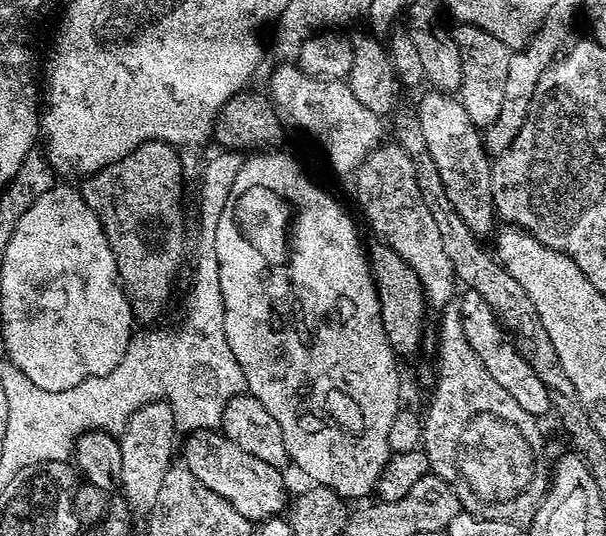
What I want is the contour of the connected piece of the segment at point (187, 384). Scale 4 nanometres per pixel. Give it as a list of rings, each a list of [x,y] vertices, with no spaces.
[[[223,149],[217,153],[206,165],[199,187],[197,254],[193,257],[193,287],[185,322],[178,333],[167,337],[157,333],[150,337],[134,336],[115,371],[81,383],[87,387],[87,397],[93,397],[93,430],[107,427],[107,434],[120,434],[132,413],[150,402],[166,401],[178,430],[213,431],[220,426],[229,401],[242,396],[245,376],[239,363],[235,363],[235,355],[231,355],[231,347],[227,347],[223,331],[223,291],[219,287],[215,231],[245,157],[240,150]]]

